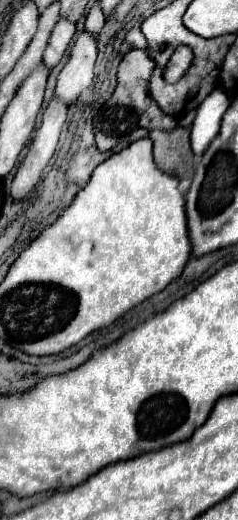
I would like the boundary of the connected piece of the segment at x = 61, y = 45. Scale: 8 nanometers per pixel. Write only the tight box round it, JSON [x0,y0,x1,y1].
[43,17,75,69]

